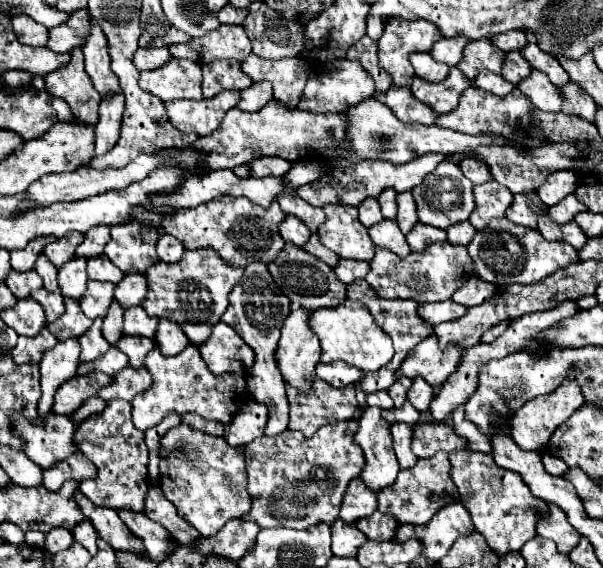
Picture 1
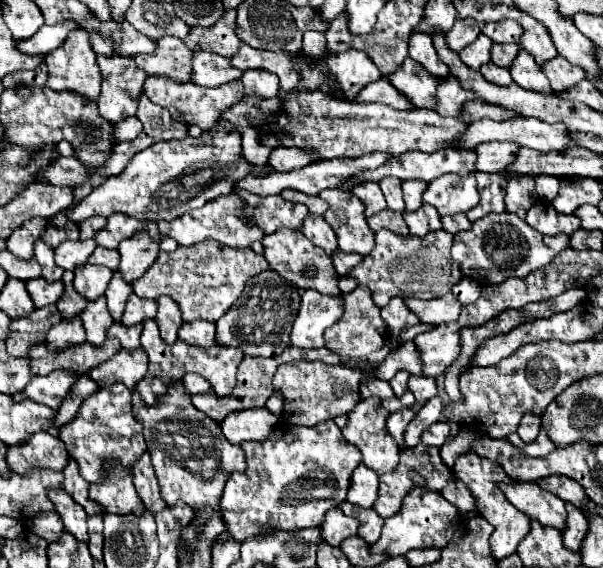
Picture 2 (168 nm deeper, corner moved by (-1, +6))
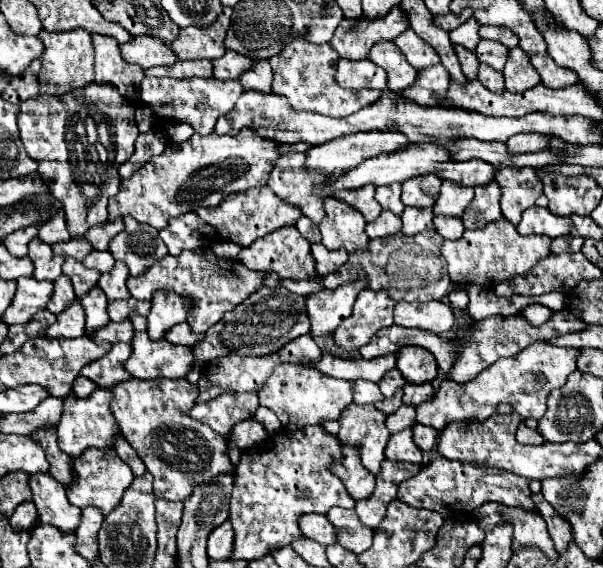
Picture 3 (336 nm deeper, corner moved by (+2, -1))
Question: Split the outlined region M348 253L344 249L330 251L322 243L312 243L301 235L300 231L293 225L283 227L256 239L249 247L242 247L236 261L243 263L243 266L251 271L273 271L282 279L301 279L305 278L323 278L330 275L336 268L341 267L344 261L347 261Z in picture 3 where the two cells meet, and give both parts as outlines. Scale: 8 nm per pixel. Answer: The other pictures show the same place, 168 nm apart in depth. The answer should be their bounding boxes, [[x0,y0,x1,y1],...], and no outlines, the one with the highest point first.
[[236,225,315,279],[310,243,347,278]]

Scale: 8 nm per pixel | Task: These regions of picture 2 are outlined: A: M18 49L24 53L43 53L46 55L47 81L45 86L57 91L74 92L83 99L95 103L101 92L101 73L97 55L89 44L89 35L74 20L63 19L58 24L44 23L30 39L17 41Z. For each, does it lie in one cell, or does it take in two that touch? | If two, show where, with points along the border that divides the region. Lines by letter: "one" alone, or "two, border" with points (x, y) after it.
A: two, border (80, 28), (74, 29), (58, 47), (46, 55)

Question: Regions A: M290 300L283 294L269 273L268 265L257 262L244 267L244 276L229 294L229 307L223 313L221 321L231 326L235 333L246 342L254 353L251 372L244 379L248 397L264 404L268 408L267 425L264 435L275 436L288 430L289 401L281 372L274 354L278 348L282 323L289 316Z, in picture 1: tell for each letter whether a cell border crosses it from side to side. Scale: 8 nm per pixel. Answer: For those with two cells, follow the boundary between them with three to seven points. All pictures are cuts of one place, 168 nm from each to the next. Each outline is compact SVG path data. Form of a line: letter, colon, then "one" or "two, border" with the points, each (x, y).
A: one

